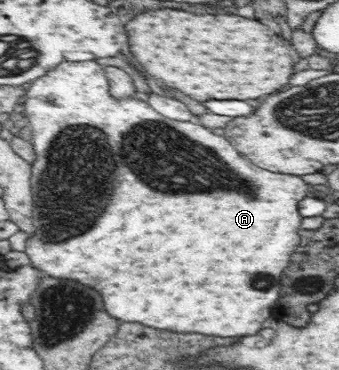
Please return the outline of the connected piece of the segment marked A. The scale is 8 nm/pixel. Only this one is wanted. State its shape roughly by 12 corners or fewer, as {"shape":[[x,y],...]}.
{"shape":[[23,98],[31,266],[111,317],[255,335],[308,184],[115,99]]}

